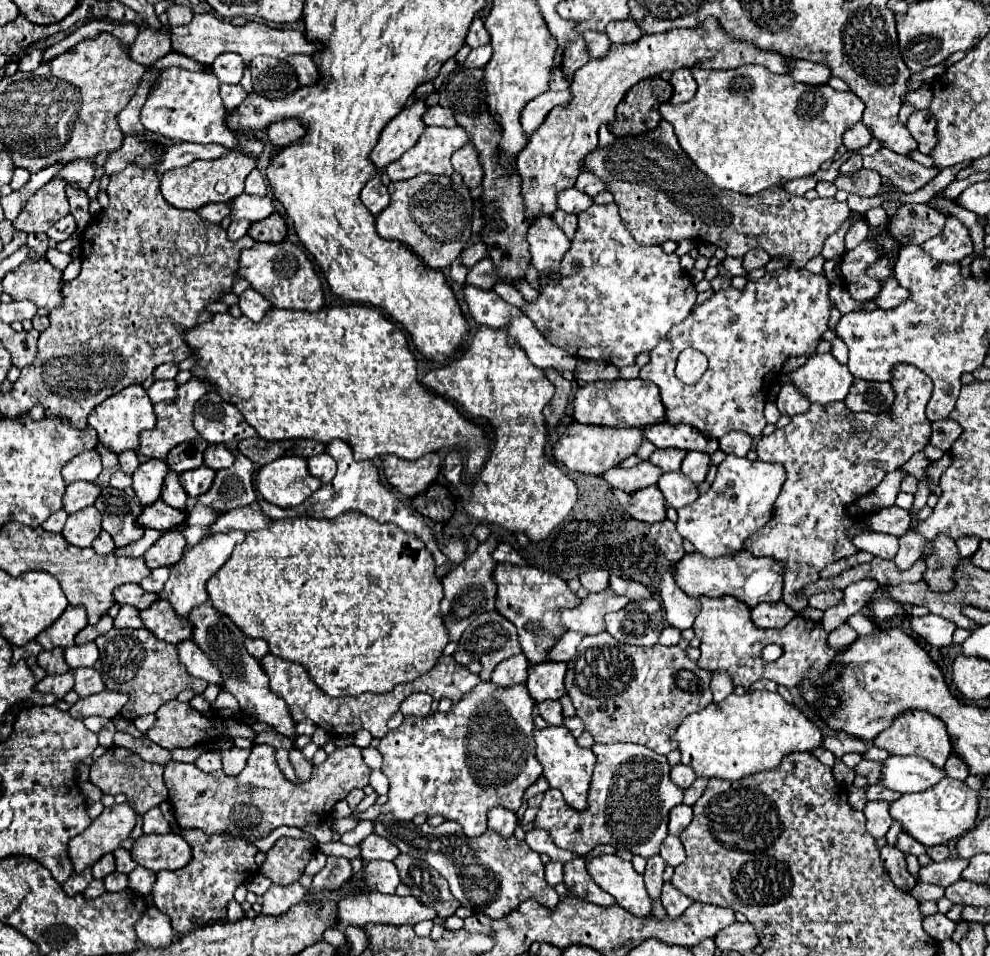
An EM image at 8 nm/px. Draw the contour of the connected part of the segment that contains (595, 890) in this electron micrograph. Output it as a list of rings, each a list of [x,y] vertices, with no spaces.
[[[570,859],[564,863],[564,885],[568,887],[568,893],[582,897],[590,903],[596,905],[614,905],[614,897],[608,895],[606,891],[602,891],[592,877],[588,875],[586,867],[584,867],[584,859]]]

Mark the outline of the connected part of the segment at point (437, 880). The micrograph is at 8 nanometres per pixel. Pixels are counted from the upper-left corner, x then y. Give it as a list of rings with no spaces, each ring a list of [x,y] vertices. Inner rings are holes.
[[[400,855],[394,865],[398,867],[402,883],[412,889],[412,895],[422,903],[436,907],[440,917],[450,917],[460,907],[442,875],[436,869],[428,867],[428,863],[424,863],[422,859]]]

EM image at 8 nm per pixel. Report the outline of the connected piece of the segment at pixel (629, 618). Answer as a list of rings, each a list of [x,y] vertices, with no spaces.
[[[656,599],[632,601],[624,609],[606,615],[606,631],[628,645],[650,647],[658,643],[658,635],[664,629],[662,607]]]

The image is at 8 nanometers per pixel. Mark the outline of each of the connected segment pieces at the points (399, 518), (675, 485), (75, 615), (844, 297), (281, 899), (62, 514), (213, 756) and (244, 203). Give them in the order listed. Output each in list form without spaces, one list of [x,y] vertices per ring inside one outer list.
[[[330,441],[324,449],[324,453],[328,453],[336,463],[338,463],[338,471],[336,471],[336,477],[322,485],[316,495],[308,497],[300,507],[292,507],[292,509],[280,509],[276,505],[270,505],[266,501],[260,501],[260,507],[264,509],[264,513],[268,513],[272,519],[290,519],[290,517],[304,517],[304,515],[314,515],[316,519],[334,519],[336,515],[342,515],[342,513],[348,513],[348,511],[358,511],[362,515],[368,515],[372,517],[374,521],[378,523],[396,523],[400,529],[408,531],[408,533],[414,533],[418,535],[426,547],[434,553],[434,561],[438,567],[446,565],[446,557],[440,553],[438,545],[432,541],[432,529],[424,525],[424,521],[420,517],[414,517],[406,507],[404,503],[396,497],[396,493],[392,493],[388,487],[384,487],[380,483],[380,475],[378,475],[378,469],[372,461],[354,461],[352,457],[352,447],[344,441]]]
[[[666,473],[660,477],[658,481],[658,487],[660,491],[664,493],[664,499],[666,499],[666,505],[678,509],[678,507],[684,507],[684,505],[690,505],[694,503],[700,493],[698,493],[698,485],[692,483],[684,473]]]
[[[70,605],[68,611],[64,611],[64,615],[60,615],[60,619],[56,619],[56,623],[52,623],[52,627],[48,627],[48,631],[42,631],[36,641],[44,647],[44,649],[54,649],[54,647],[72,647],[74,645],[74,637],[80,629],[84,629],[88,625],[86,621],[86,611],[80,605]]]
[[[832,285],[832,289],[830,289],[830,301],[834,303],[834,307],[836,307],[840,313],[864,311],[862,303],[854,301],[854,299],[848,295],[848,291],[846,291],[844,285]]]
[[[300,883],[292,885],[270,885],[270,889],[264,893],[264,903],[262,903],[262,913],[264,915],[284,915],[292,905],[300,903],[308,889],[302,887]]]
[[[62,509],[62,511],[56,511],[56,513],[52,513],[52,515],[46,519],[46,523],[42,525],[42,529],[44,529],[44,531],[50,531],[50,533],[60,533],[62,527],[64,527],[66,517],[68,517],[68,513],[66,513],[64,509]]]
[[[206,751],[202,753],[194,765],[200,769],[200,771],[206,771],[206,773],[212,773],[212,771],[218,771],[222,767],[222,759],[220,759],[220,753],[218,751]]]
[[[238,195],[232,199],[230,205],[230,219],[248,219],[248,221],[260,221],[274,213],[274,199],[272,197],[256,197],[256,195]]]

